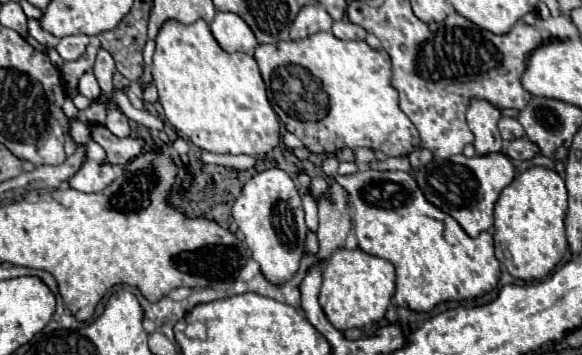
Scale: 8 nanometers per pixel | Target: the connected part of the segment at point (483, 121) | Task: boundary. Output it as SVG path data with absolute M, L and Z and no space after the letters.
M471 101L471 107L467 111L467 123L471 133L475 135L473 145L477 155L503 153L503 139L497 129L499 117L501 113L487 101Z

